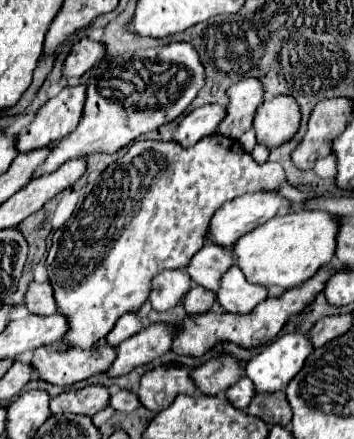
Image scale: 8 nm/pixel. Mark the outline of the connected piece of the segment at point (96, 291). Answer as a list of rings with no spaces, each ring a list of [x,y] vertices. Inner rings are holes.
[[[205,136],[189,148],[159,140],[139,140],[131,144],[123,158],[111,164],[97,180],[87,182],[73,216],[53,234],[47,272],[55,288],[59,312],[69,318],[69,332],[61,344],[89,350],[99,338],[105,338],[123,314],[143,306],[151,292],[151,280],[161,270],[187,268],[191,256],[205,244],[215,212],[227,200],[261,190],[277,190],[294,204],[302,204],[310,198],[308,193],[285,182],[281,164],[255,164],[251,154],[245,152],[237,140],[227,136]]]

